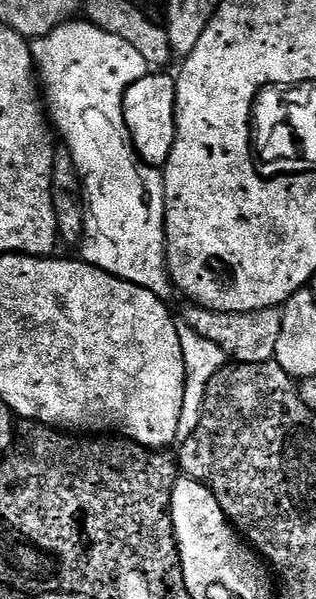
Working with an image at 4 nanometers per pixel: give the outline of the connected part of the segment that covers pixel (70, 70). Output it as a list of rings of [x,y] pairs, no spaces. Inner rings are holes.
[[[70,20],[47,36],[32,39],[31,49],[52,125],[74,158],[84,186],[85,234],[79,246],[80,257],[111,276],[168,299],[171,279],[169,261],[165,259],[165,180],[162,171],[154,168],[143,174],[143,182],[139,180],[139,174],[131,174],[129,152],[123,148],[105,116],[97,112],[109,110],[109,118],[117,122],[117,110],[124,110],[125,93],[150,73],[151,67],[127,40],[103,32],[103,28],[92,26],[87,20],[77,21]],[[87,110],[91,110],[91,124],[95,126],[83,126],[83,112]],[[117,152],[125,152],[127,158],[123,158],[123,166],[129,168],[125,178],[133,178],[135,182],[115,182]]]

